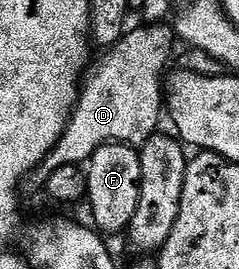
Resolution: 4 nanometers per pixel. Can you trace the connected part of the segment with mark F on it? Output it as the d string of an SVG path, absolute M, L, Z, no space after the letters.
M105 144L91 155L87 162L87 204L99 232L124 234L128 230L135 207L139 207L140 178L141 155L130 145Z

